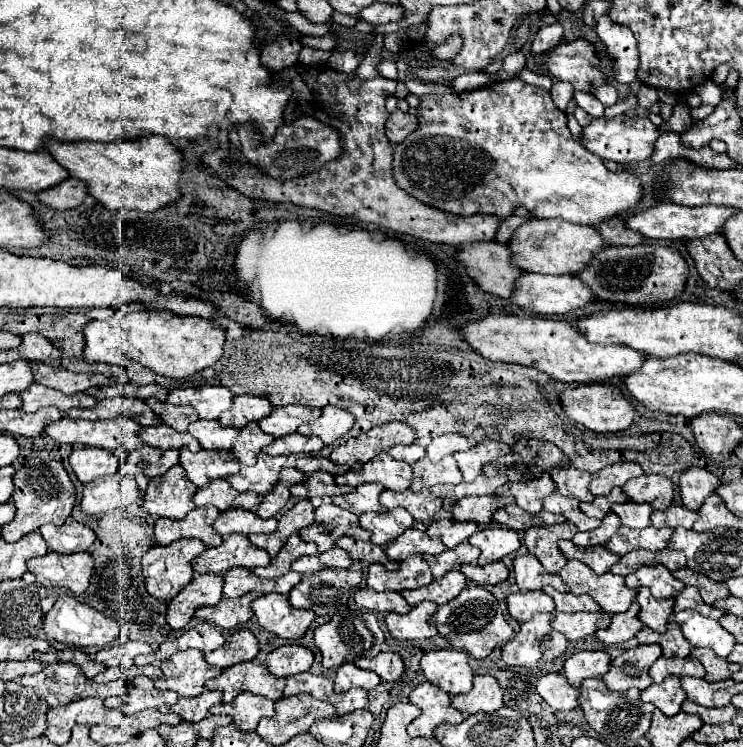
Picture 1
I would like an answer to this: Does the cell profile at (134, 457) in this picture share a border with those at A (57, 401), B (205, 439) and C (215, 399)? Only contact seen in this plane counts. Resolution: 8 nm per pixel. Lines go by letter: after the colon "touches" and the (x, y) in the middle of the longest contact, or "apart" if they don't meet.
A: apart
B: apart
C: apart

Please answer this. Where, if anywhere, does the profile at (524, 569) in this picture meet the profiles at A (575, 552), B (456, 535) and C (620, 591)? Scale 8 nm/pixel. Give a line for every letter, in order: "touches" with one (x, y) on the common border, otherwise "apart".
A: apart
B: apart
C: touches (563, 581)

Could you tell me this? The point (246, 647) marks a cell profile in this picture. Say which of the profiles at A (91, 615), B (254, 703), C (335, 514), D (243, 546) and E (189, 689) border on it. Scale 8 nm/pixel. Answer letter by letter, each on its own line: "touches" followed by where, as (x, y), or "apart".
A: apart
B: apart
C: apart
D: apart
E: touches (212, 664)

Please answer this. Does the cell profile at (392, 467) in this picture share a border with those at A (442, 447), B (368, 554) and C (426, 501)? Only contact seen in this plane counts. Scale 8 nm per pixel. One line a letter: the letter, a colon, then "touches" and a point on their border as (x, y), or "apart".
A: apart
B: apart
C: touches (397, 491)

